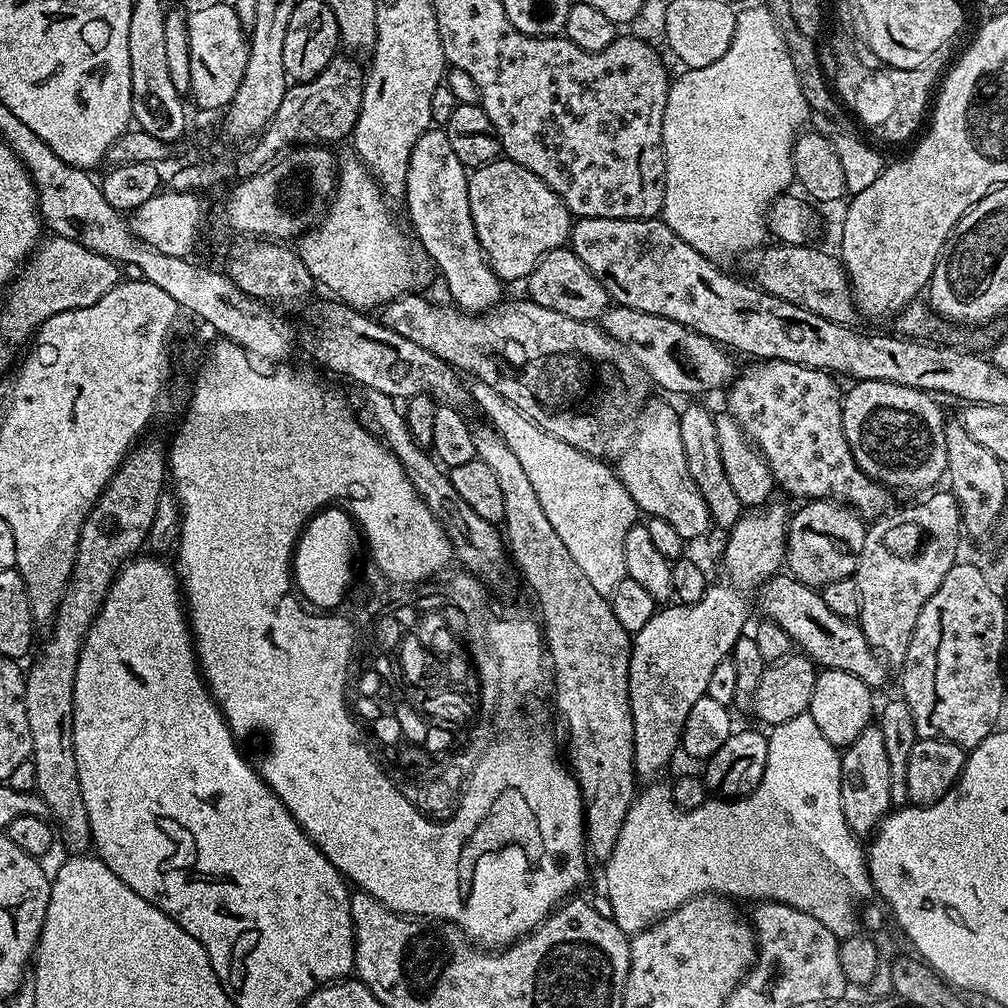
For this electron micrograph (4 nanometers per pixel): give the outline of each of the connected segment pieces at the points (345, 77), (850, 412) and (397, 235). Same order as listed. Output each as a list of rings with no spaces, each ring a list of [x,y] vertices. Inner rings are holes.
[[[338,54],[313,79],[289,85],[277,113],[260,134],[266,142],[270,132],[276,130],[276,138],[280,138],[280,146],[276,148],[278,156],[297,144],[307,142],[335,144],[334,142],[342,138],[347,139],[351,135],[360,112],[364,77],[363,69],[353,60],[355,59],[349,55]]]
[[[857,380],[851,386],[853,388],[842,396],[842,422],[846,442],[850,442],[850,450],[860,463],[860,469],[893,489],[909,488],[919,494],[935,489],[948,470],[946,417],[932,401],[935,399],[921,388],[902,386],[898,382]],[[903,452],[909,452],[916,460],[896,460]]]
[[[358,160],[348,162],[340,170],[337,187],[328,205],[328,211],[319,226],[305,233],[298,244],[300,257],[315,283],[328,288],[341,303],[348,304],[357,311],[368,312],[377,309],[395,297],[407,295],[413,288],[418,274],[418,264],[414,256],[415,243],[405,230],[400,230],[390,210],[389,203],[376,181],[367,175]]]

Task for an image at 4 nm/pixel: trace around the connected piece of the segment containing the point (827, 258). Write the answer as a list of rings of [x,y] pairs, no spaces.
[[[773,243],[773,248],[764,246],[755,253],[755,283],[772,296],[782,298],[786,302],[794,302],[794,306],[802,306],[810,310],[810,314],[818,314],[830,322],[851,325],[854,301],[852,286],[848,283],[848,272],[840,263],[839,255],[819,252],[807,244]]]

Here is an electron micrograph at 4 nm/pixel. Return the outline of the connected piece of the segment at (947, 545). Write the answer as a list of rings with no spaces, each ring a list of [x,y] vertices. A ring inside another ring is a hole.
[[[940,491],[925,495],[921,504],[912,504],[909,508],[897,507],[889,511],[880,519],[871,521],[864,533],[862,554],[854,573],[858,590],[862,594],[862,610],[858,623],[870,646],[878,654],[882,654],[889,665],[903,665],[906,650],[910,650],[910,638],[918,622],[918,614],[922,614],[922,606],[926,606],[930,594],[934,594],[934,590],[942,586],[942,578],[946,578],[946,574],[950,574],[950,570],[958,563],[956,551],[960,548],[960,536],[962,537],[960,504],[951,491]]]

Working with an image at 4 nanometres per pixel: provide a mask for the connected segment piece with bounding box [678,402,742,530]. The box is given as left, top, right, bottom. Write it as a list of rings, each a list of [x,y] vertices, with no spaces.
[[[688,402],[683,409],[679,409],[680,417],[680,433],[682,434],[682,451],[686,454],[686,466],[690,469],[690,478],[694,478],[694,482],[698,486],[698,490],[702,494],[702,498],[706,502],[706,506],[712,515],[713,525],[718,529],[731,530],[742,515],[742,505],[738,494],[734,494],[734,486],[730,486],[730,481],[726,479],[726,469],[722,466],[722,457],[718,451],[718,430],[716,429],[716,416],[708,413],[702,405],[696,404],[700,402]]]

